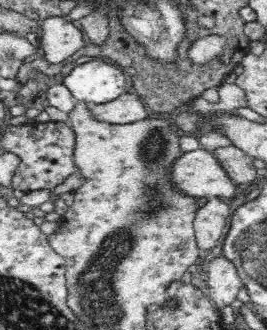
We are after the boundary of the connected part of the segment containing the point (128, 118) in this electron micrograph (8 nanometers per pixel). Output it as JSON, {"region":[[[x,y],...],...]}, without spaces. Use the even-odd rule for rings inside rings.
{"region":[[[141,92],[124,93],[104,104],[91,103],[90,107],[95,116],[111,124],[132,124],[148,118]]]}

